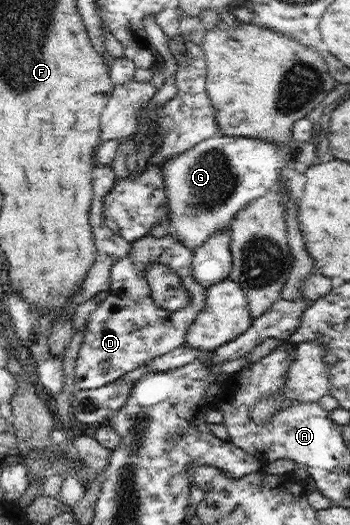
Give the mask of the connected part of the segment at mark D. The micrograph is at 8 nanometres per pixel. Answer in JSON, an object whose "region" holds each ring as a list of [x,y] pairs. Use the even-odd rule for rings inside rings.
{"region":[[[148,234],[131,243],[130,255],[111,267],[111,285],[106,299],[90,314],[86,324],[75,367],[77,389],[98,389],[185,343],[188,327],[206,305],[207,295],[207,287],[196,283],[192,276],[192,263],[193,250],[169,234],[162,238]],[[152,262],[166,264],[180,274],[192,296],[184,309],[168,311],[154,305],[146,277],[146,266]]]}

